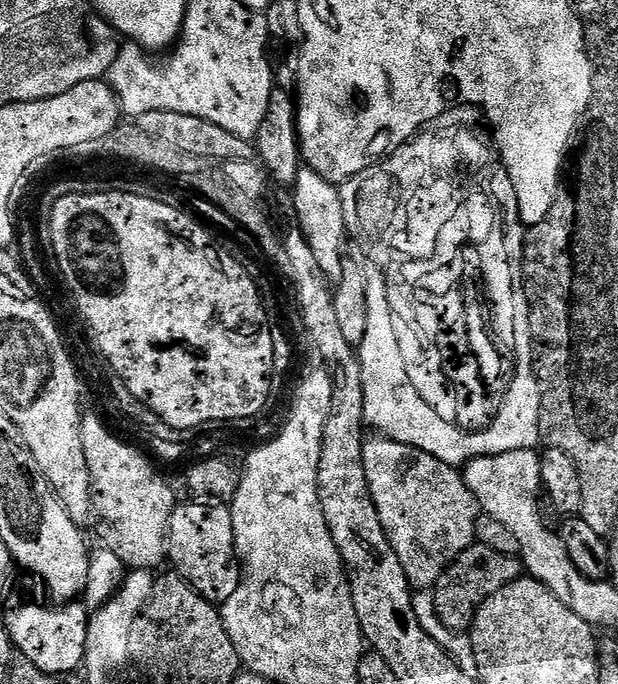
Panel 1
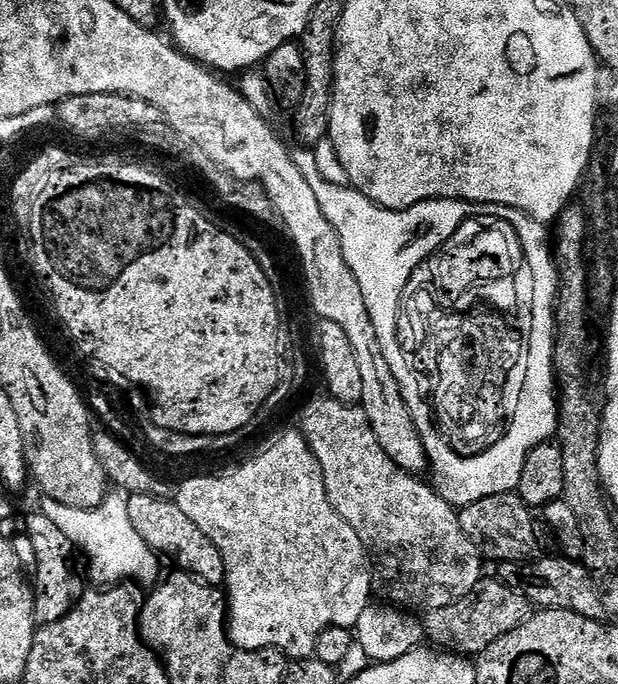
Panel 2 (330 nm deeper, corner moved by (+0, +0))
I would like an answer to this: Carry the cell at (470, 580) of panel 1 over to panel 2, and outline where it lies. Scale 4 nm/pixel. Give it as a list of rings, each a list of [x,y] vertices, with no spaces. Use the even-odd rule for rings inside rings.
[[[484,578],[474,586],[474,590],[470,590],[470,594],[466,594],[458,602],[427,613],[422,623],[429,645],[446,652],[476,658],[494,642],[498,642],[498,638],[522,626],[522,622],[526,622],[533,611],[534,605],[519,588],[512,588],[499,578]]]

